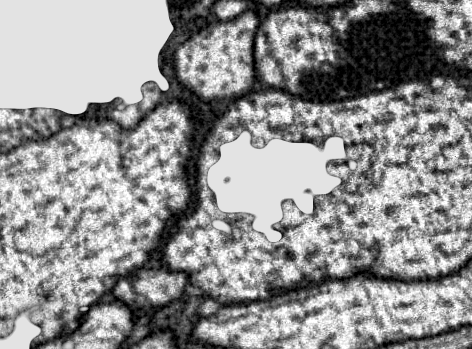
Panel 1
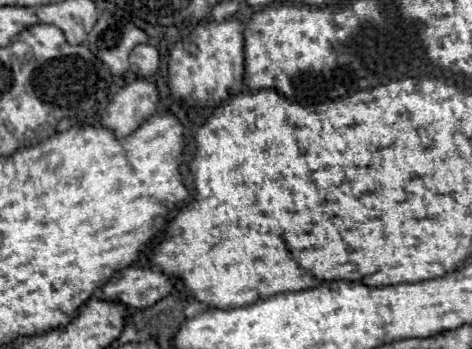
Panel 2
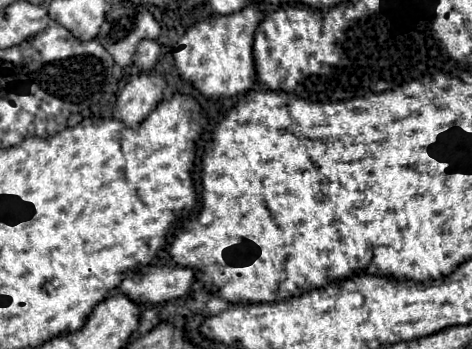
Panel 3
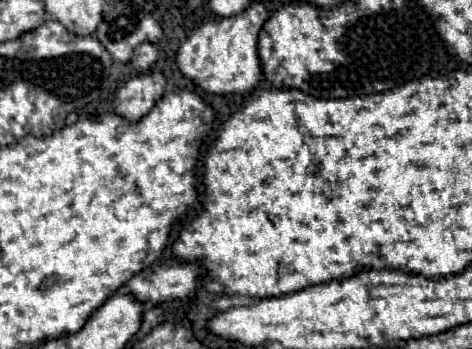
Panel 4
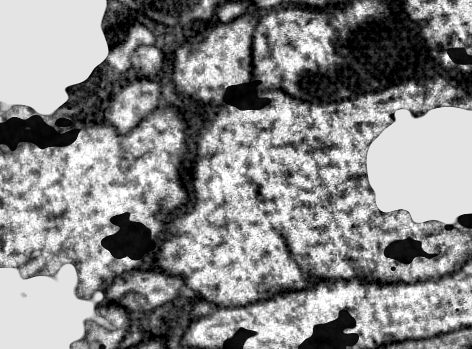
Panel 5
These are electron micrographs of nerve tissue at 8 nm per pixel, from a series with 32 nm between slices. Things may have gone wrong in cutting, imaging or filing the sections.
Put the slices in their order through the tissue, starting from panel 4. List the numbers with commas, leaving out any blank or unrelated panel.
4, 3, 1, 5, 2

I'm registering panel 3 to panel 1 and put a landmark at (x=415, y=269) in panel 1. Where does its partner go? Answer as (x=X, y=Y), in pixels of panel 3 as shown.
(x=406, y=272)

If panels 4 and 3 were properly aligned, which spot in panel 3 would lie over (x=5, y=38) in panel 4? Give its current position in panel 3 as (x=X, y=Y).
(x=11, y=43)

